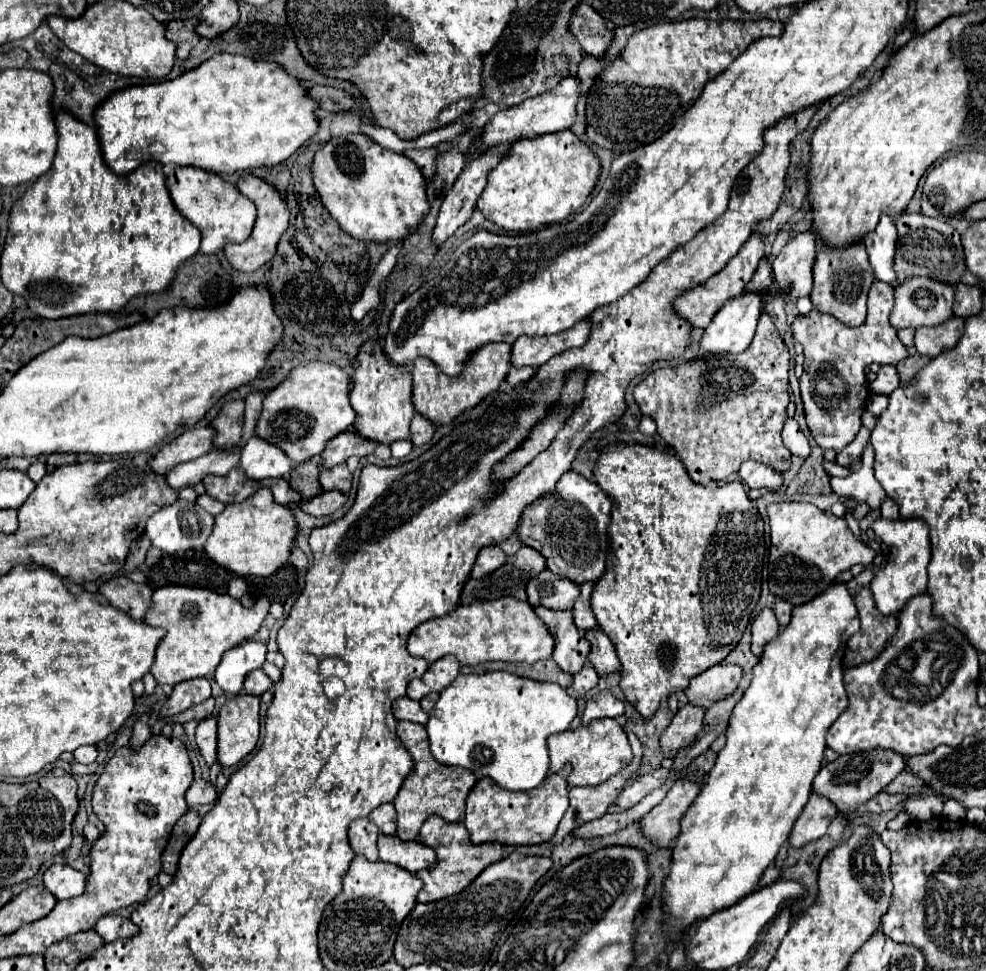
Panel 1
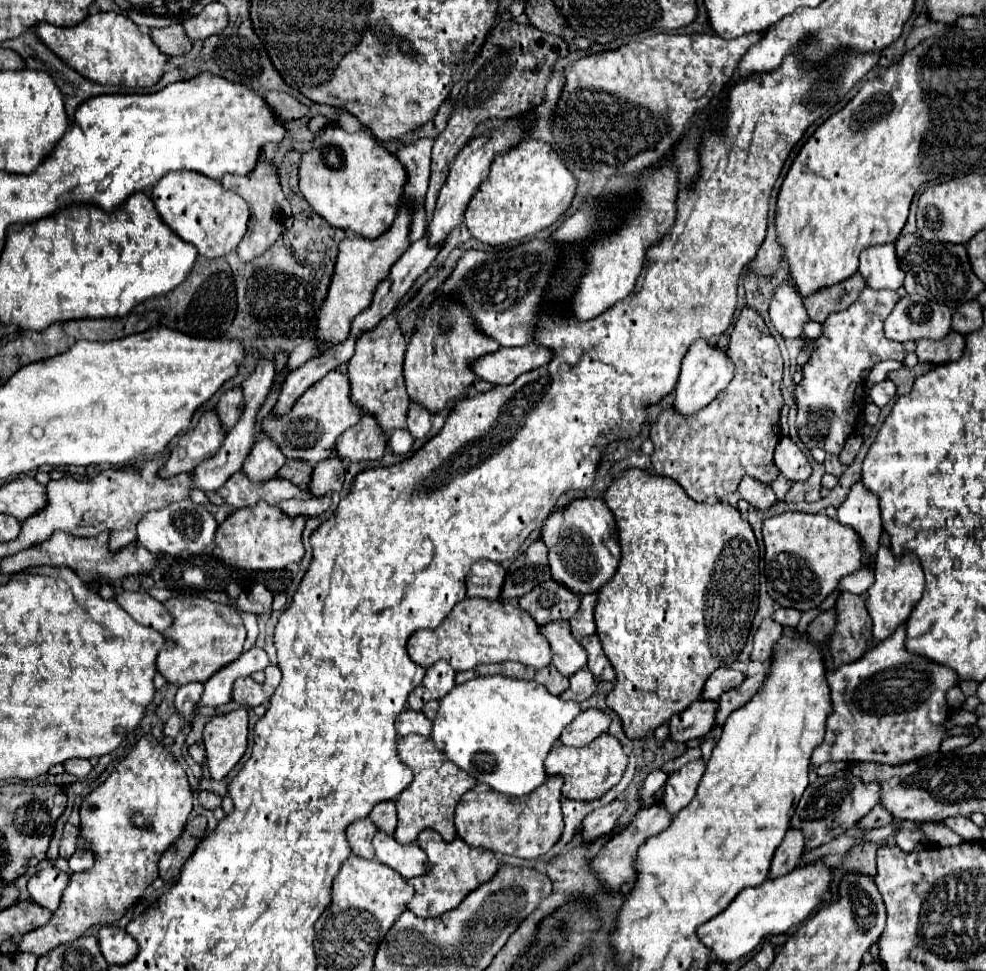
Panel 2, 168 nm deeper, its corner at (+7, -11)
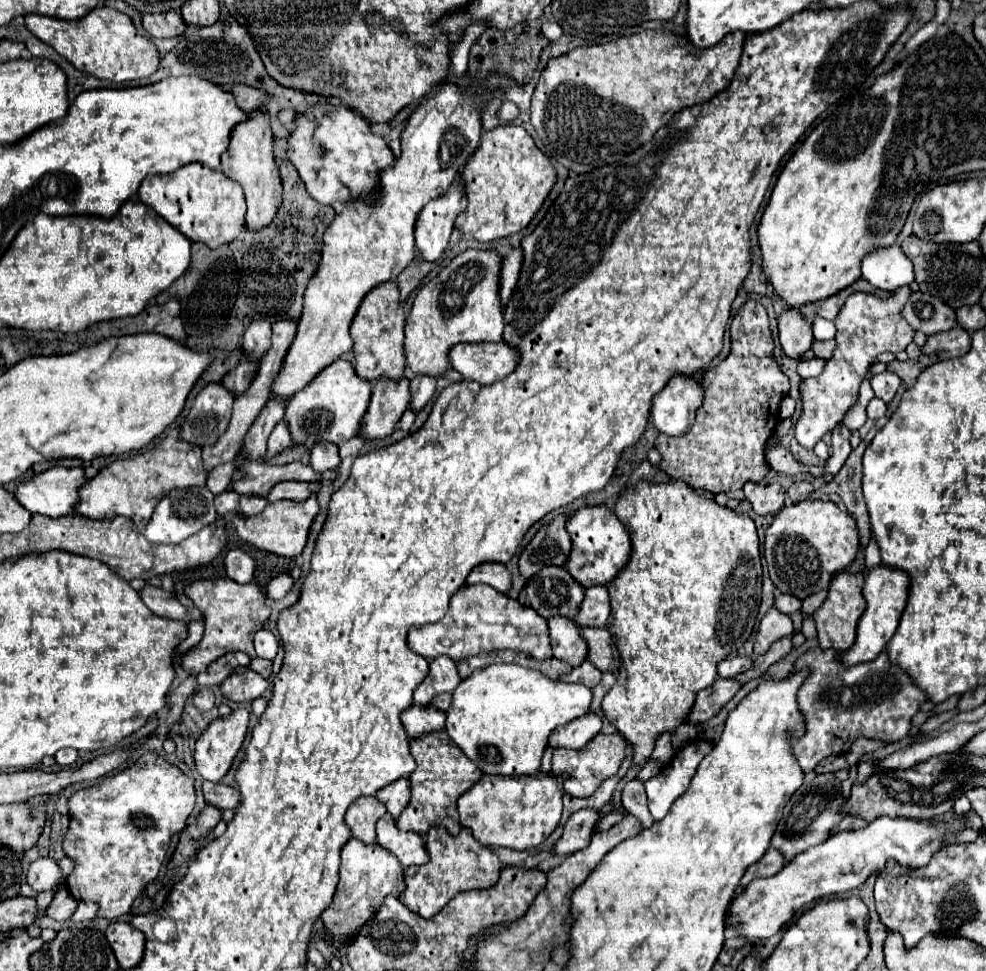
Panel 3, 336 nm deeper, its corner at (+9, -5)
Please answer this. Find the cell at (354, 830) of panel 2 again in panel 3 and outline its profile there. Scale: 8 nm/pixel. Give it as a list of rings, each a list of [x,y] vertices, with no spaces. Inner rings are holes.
[[[375,795],[369,797],[359,797],[345,815],[347,825],[351,827],[353,837],[361,839],[363,843],[375,843],[375,823],[377,819],[387,813],[387,809],[383,807],[383,803],[379,803],[379,799]]]

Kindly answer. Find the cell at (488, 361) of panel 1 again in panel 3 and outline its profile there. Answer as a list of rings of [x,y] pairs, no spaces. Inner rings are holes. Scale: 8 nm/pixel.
[[[467,249],[457,255],[435,279],[423,285],[413,301],[411,313],[405,325],[405,355],[407,367],[419,375],[439,377],[449,369],[449,349],[457,343],[485,343],[485,341],[501,341],[503,339],[503,305],[499,303],[499,259],[501,253],[495,249],[479,251]]]

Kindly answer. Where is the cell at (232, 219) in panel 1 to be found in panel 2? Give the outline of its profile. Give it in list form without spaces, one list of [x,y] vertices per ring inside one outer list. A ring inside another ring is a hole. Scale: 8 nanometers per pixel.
[[[191,171],[167,173],[151,191],[151,199],[161,219],[187,243],[195,245],[199,255],[207,259],[225,257],[231,253],[247,231],[247,203],[233,191],[225,191],[219,181]]]

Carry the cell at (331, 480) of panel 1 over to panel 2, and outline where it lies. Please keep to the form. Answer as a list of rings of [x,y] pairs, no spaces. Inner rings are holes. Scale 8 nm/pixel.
[[[329,457],[321,463],[317,463],[311,483],[309,483],[309,491],[313,495],[327,495],[333,491],[341,491],[343,487],[343,461],[339,457]]]

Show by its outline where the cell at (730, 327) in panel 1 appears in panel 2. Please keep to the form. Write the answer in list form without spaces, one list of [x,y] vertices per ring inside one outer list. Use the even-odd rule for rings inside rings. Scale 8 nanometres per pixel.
[[[701,339],[695,341],[681,363],[681,375],[675,387],[675,403],[673,403],[675,409],[685,417],[693,415],[695,411],[711,403],[729,385],[729,381],[733,379],[733,373],[735,373],[735,365],[733,361],[729,361],[729,355],[723,347],[709,345],[709,341],[701,341]]]

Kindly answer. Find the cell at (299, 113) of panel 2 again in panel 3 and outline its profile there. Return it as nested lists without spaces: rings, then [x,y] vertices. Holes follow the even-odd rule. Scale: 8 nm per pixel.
[[[231,85],[229,93],[235,95],[237,105],[247,113],[257,105],[265,105],[265,93],[257,93],[255,89],[251,89],[247,85]]]

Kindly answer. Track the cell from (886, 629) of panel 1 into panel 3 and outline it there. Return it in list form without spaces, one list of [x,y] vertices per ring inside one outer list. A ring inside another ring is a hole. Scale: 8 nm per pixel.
[[[839,571],[839,575],[835,575],[835,579],[831,579],[831,587],[829,587],[829,595],[827,595],[825,603],[813,615],[813,619],[817,623],[817,631],[819,631],[819,647],[823,651],[827,651],[831,647],[835,651],[847,651],[855,643],[855,629],[857,629],[859,617],[865,611],[865,599],[861,595],[863,579],[865,579],[863,573],[851,575],[849,571]]]

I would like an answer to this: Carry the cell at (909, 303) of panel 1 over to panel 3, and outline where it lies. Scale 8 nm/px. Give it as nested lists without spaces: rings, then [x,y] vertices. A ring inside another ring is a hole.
[[[913,293],[903,309],[903,317],[915,331],[923,331],[927,335],[935,335],[941,331],[953,329],[955,323],[955,311],[935,299],[929,293]]]

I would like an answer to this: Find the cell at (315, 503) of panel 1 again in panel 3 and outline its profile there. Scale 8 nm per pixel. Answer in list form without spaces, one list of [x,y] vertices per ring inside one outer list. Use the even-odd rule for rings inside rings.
[[[283,481],[283,483],[277,483],[277,485],[271,489],[271,493],[267,495],[267,499],[269,499],[269,503],[283,501],[283,499],[289,499],[289,501],[305,501],[309,495],[311,495],[309,483]]]

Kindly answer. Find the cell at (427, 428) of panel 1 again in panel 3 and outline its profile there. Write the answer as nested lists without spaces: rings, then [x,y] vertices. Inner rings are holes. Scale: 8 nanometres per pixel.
[[[413,375],[411,377],[411,407],[421,411],[423,405],[433,397],[437,379],[431,375]]]

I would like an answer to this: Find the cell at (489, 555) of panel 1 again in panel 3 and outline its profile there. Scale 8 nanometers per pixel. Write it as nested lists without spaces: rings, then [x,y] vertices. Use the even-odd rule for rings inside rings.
[[[483,563],[475,567],[467,577],[467,585],[475,583],[485,583],[501,593],[507,593],[511,589],[511,575],[503,563]]]

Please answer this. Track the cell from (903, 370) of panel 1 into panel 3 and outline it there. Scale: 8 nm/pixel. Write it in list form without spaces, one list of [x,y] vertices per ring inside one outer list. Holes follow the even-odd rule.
[[[921,355],[919,359],[909,359],[909,361],[897,361],[895,359],[895,361],[889,363],[887,369],[891,373],[895,373],[897,377],[901,377],[901,381],[903,381],[905,387],[911,387],[911,385],[915,385],[915,381],[923,373],[923,369],[929,367],[933,361],[935,359],[933,357],[927,357],[927,355]]]

